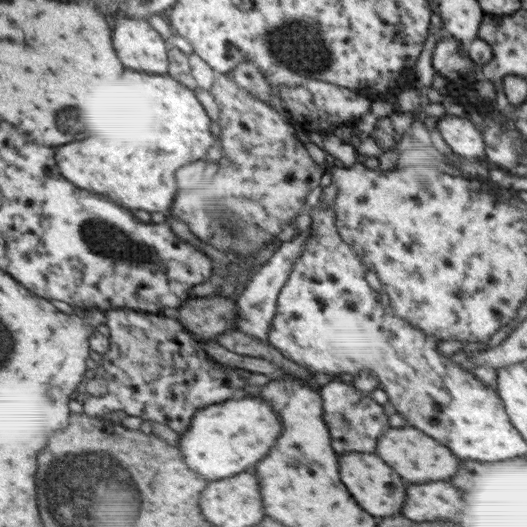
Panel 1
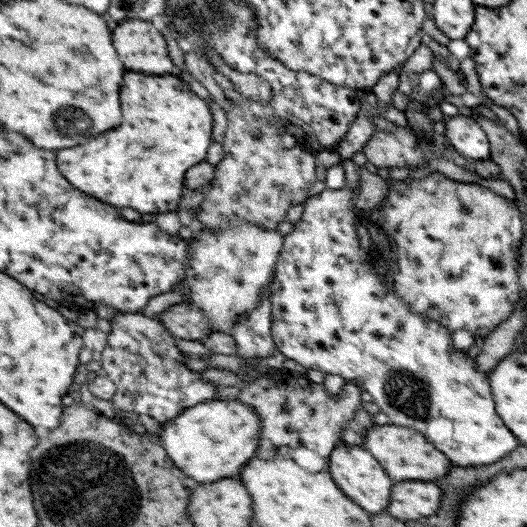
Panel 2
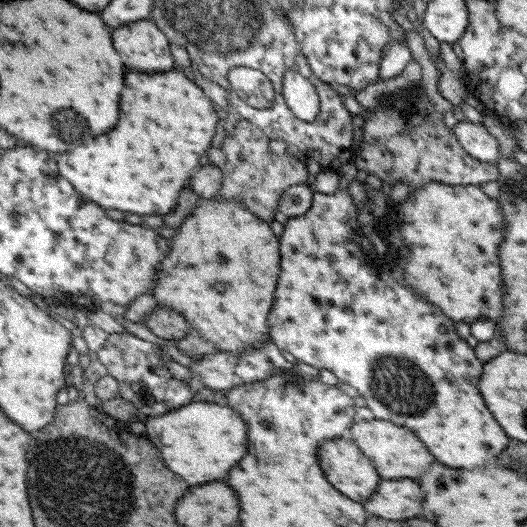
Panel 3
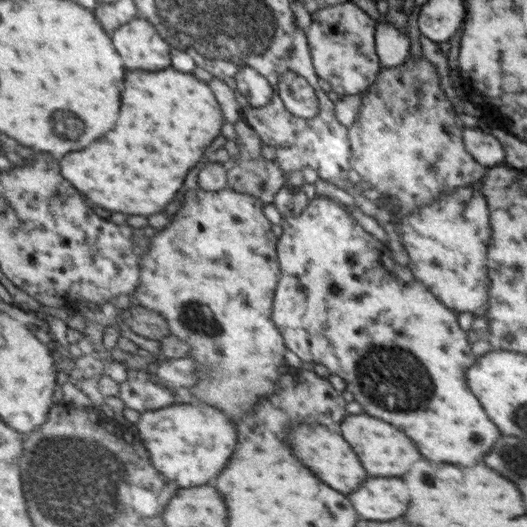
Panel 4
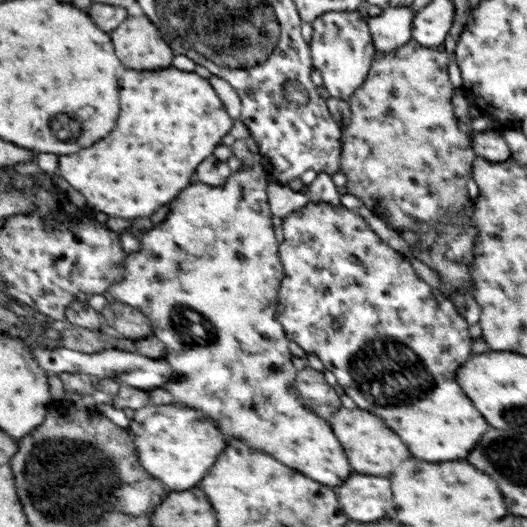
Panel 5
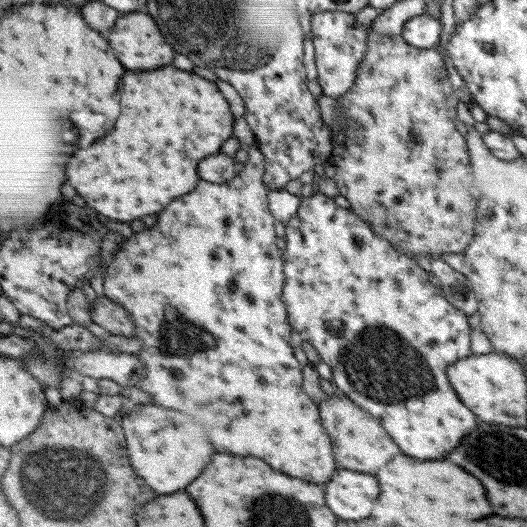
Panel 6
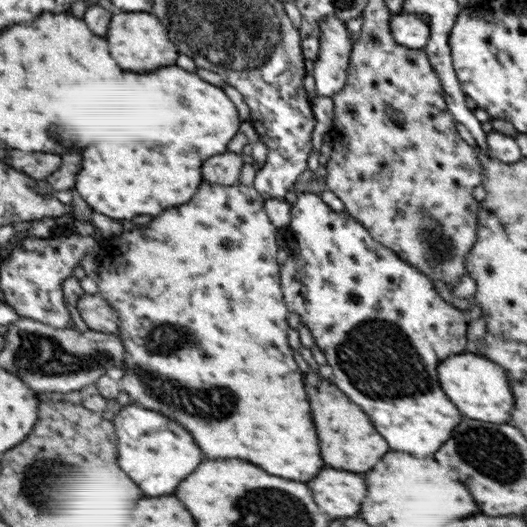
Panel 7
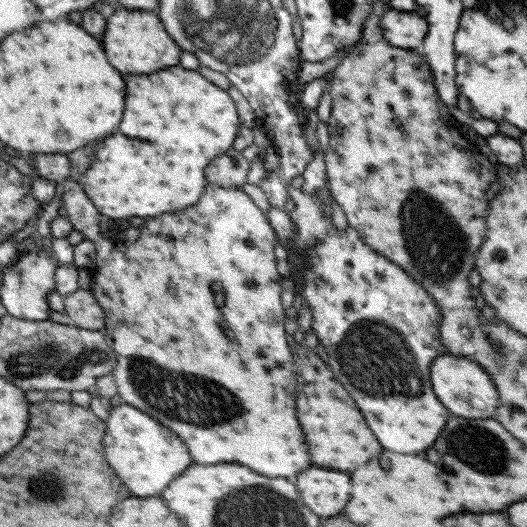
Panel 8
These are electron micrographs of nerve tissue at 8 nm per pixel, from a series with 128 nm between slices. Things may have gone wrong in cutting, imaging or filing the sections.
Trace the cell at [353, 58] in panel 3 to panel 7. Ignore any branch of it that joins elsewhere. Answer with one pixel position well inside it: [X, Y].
[330, 70]

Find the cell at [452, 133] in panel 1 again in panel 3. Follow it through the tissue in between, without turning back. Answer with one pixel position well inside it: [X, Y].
[475, 140]

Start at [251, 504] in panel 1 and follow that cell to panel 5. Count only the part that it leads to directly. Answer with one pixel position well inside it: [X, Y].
[185, 519]

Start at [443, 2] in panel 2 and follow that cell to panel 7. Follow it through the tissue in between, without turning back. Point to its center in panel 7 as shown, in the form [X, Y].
[410, 30]

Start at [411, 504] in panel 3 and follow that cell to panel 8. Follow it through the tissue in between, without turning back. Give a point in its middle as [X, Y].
[325, 492]

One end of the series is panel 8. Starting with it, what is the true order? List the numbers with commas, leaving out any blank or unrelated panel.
8, 7, 6, 5, 4, 3, 2, 1

